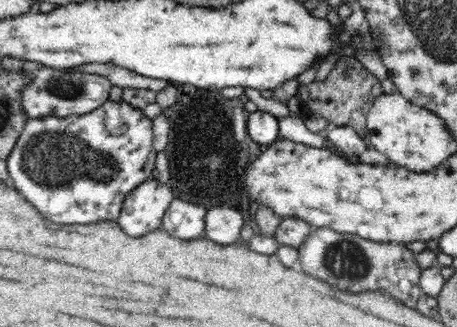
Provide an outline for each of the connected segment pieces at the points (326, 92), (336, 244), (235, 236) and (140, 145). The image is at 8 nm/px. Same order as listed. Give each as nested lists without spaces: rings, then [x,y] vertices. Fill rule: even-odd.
[[[342,56],[340,60],[334,61],[333,65],[327,68],[327,74],[319,79],[314,79],[308,85],[300,85],[297,90],[299,98],[301,98],[302,106],[309,111],[310,114],[318,114],[330,122],[332,126],[351,126],[363,138],[367,134],[367,112],[373,98],[382,94],[379,78],[374,76],[367,68],[364,68],[357,59],[345,58]]]
[[[313,228],[308,238],[297,248],[299,261],[302,264],[302,270],[310,276],[316,276],[320,280],[330,282],[332,286],[340,290],[359,293],[367,290],[384,291],[398,299],[400,303],[408,308],[415,308],[418,298],[423,292],[420,288],[421,270],[416,261],[414,253],[407,249],[407,243],[388,243],[376,242],[373,240],[364,240],[358,235],[340,234],[331,228]]]
[[[226,206],[208,209],[205,214],[203,236],[222,245],[236,243],[240,241],[240,230],[244,225],[244,219],[238,210]]]
[[[106,100],[104,104],[101,104],[96,110],[88,112],[84,115],[72,115],[66,116],[66,118],[58,117],[40,117],[29,118],[20,132],[20,136],[17,138],[16,144],[12,149],[12,152],[6,159],[7,169],[10,178],[13,180],[14,188],[20,192],[20,194],[32,203],[40,214],[44,214],[46,218],[50,218],[52,222],[58,222],[58,224],[94,224],[100,221],[114,221],[117,220],[124,199],[127,198],[127,194],[134,191],[134,188],[138,188],[140,184],[146,182],[146,180],[152,178],[151,174],[155,169],[156,162],[154,161],[157,150],[153,145],[153,122],[142,109],[131,107],[130,104],[125,103],[123,100],[114,103],[114,101]]]

